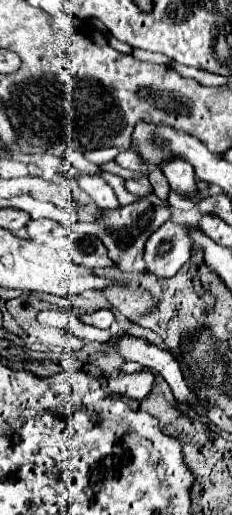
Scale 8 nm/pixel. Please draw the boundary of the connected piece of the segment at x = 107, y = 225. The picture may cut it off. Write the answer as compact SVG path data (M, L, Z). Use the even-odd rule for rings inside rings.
M137 201L125 207L117 207L113 211L105 211L103 217L97 223L77 223L71 227L71 231L85 231L85 233L93 233L95 237L99 237L105 247L109 249L109 257L113 259L115 265L121 267L123 273L127 271L143 271L145 269L145 261L143 261L143 251L145 251L145 243L151 237L151 233L163 225L167 219L171 217L171 209L165 205L153 205L149 201Z

